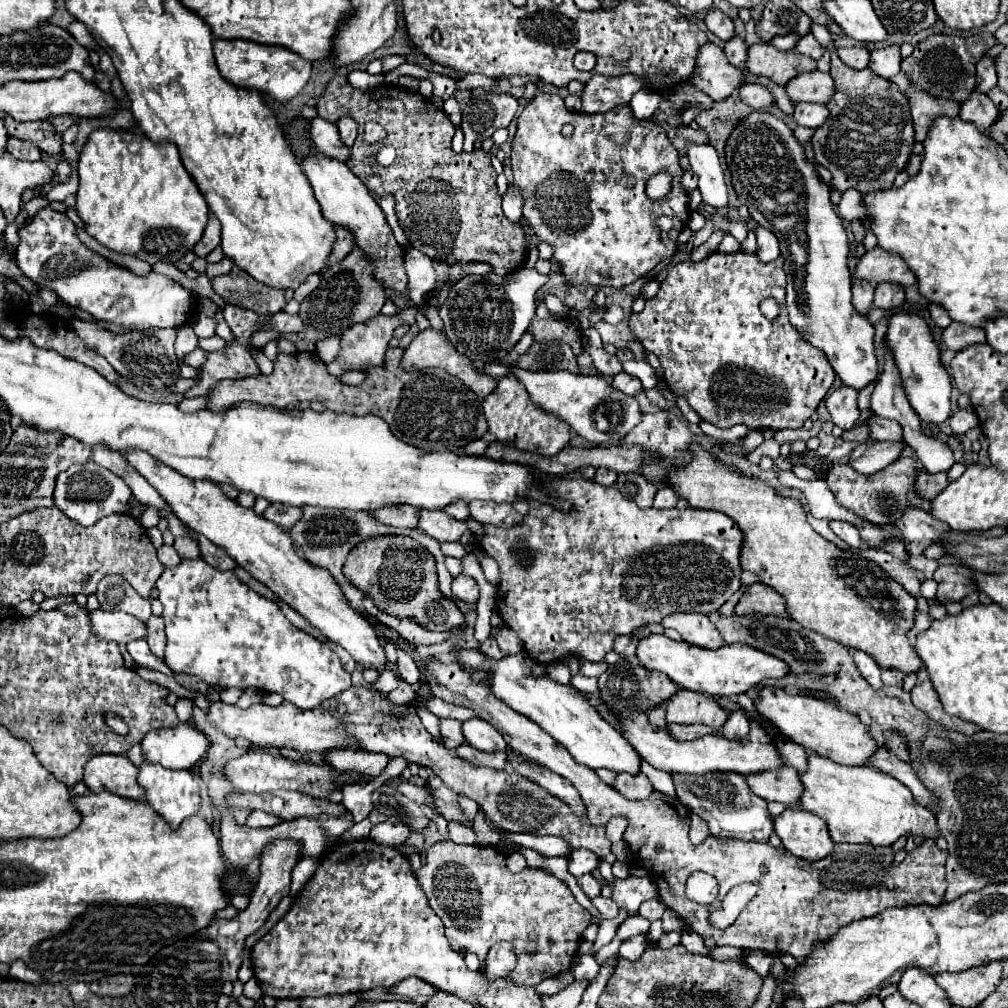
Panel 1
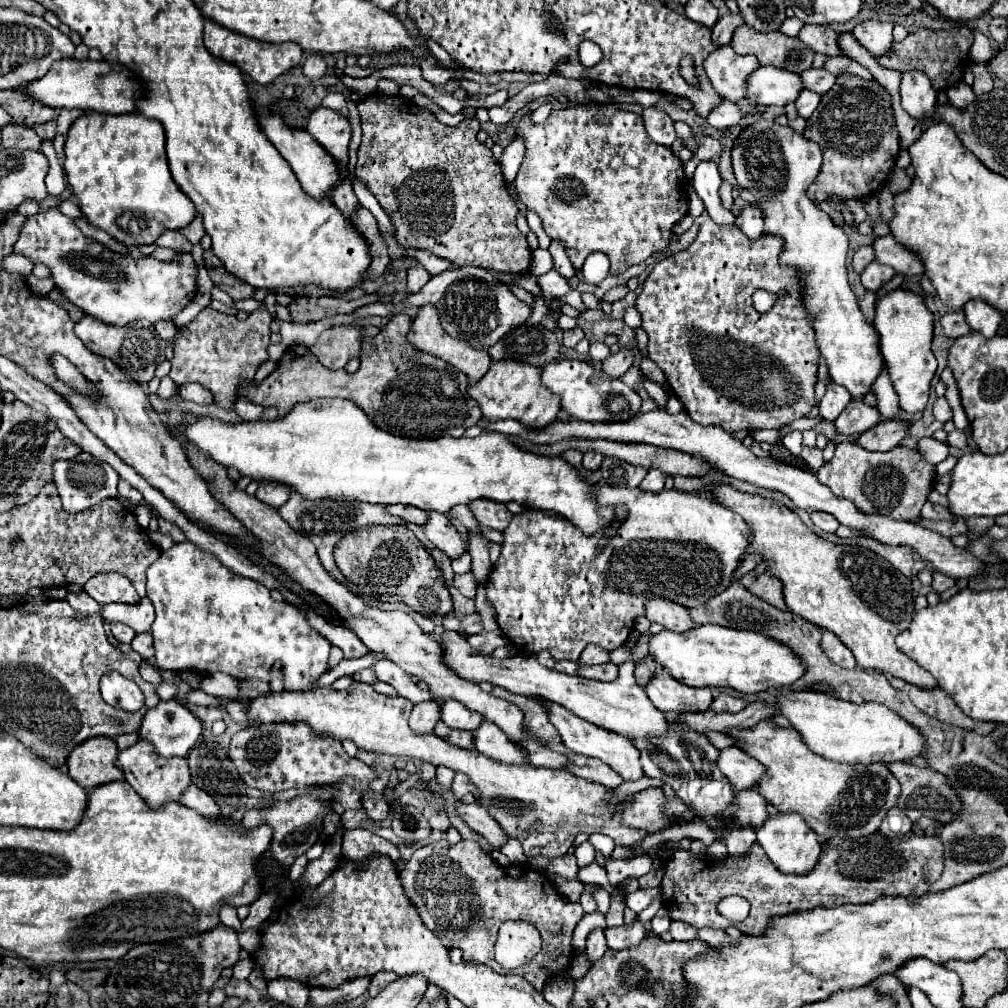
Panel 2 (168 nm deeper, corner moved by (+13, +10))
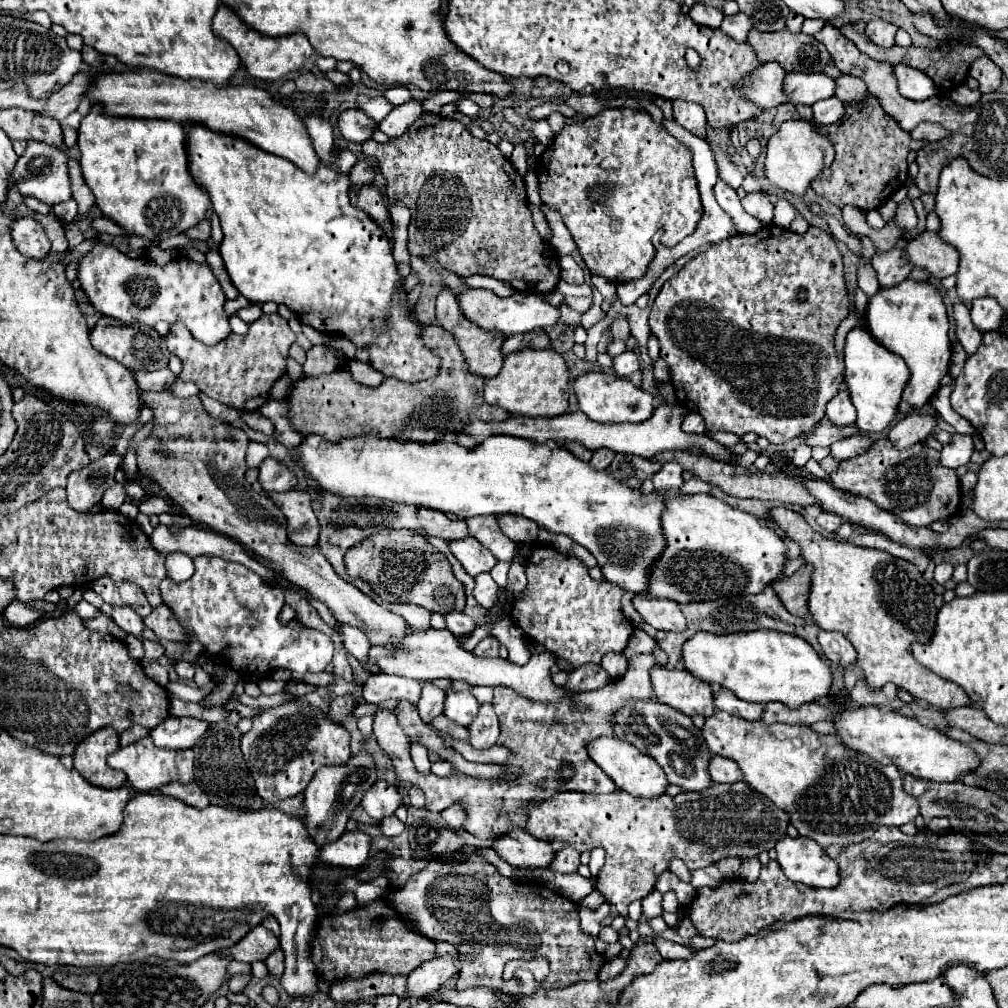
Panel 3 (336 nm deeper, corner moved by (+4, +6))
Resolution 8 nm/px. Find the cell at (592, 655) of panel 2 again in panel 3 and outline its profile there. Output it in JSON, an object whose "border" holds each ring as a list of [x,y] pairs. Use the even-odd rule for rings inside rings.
{"border":[[[619,652],[619,654],[605,654],[603,660],[601,660],[601,666],[613,680],[617,680],[617,678],[621,678],[627,672],[629,662],[627,662],[625,654]]]}

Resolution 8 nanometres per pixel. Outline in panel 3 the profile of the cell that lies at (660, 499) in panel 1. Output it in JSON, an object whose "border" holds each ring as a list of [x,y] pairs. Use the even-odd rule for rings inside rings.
{"border":[[[667,462],[661,466],[661,470],[653,476],[653,484],[657,490],[663,492],[677,492],[683,486],[683,468],[677,462]]]}

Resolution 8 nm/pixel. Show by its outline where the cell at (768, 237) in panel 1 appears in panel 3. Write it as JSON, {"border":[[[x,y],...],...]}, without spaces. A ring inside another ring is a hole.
{"border":[[[757,190],[757,192],[751,192],[747,194],[743,200],[741,200],[745,212],[749,212],[751,216],[759,218],[763,224],[771,224],[771,218],[773,218],[773,204],[769,200],[769,194],[765,190]]]}

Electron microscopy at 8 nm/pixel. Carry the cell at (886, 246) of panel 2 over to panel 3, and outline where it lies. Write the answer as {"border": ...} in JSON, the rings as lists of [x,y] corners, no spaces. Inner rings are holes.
{"border":[[[923,232],[907,244],[905,252],[913,266],[925,268],[937,278],[953,276],[959,270],[959,252],[955,252],[937,232]]]}

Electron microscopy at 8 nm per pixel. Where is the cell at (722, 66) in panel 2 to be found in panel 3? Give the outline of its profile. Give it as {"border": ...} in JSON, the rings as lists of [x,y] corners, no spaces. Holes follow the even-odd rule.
{"border":[[[761,64],[761,68],[753,70],[751,76],[745,78],[745,84],[741,88],[743,96],[747,96],[751,102],[759,104],[761,108],[773,108],[787,104],[787,94],[783,92],[783,80],[785,80],[785,70],[775,64]]]}

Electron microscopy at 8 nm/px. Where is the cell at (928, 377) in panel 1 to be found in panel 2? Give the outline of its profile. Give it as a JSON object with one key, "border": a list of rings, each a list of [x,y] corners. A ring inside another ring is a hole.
{"border":[[[894,290],[876,302],[874,328],[880,334],[880,352],[888,366],[892,384],[900,396],[900,406],[908,414],[924,412],[932,378],[936,374],[936,358],[932,354],[932,312],[924,306],[922,298],[910,290]]]}

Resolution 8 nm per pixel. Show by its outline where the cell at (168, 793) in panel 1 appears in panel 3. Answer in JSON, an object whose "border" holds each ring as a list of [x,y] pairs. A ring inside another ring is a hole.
{"border":[[[151,736],[141,738],[129,746],[117,748],[111,756],[107,756],[107,764],[127,774],[127,782],[139,792],[151,792],[161,788],[167,782],[191,782],[193,780],[193,750],[165,750],[157,748]]]}

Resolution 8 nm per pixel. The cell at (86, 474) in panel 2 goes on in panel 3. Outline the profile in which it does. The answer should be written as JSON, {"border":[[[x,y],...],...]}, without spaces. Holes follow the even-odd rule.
{"border":[[[121,440],[113,452],[105,454],[97,462],[91,462],[87,468],[75,470],[69,476],[67,502],[73,510],[85,512],[95,504],[101,504],[103,492],[115,484],[115,472],[123,460],[123,454],[125,446]]]}

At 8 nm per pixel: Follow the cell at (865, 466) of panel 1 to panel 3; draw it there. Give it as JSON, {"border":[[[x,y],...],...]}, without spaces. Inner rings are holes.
{"border":[[[911,412],[905,418],[901,418],[889,432],[889,440],[895,448],[905,450],[917,442],[923,442],[933,428],[937,426],[937,416],[927,412]]]}

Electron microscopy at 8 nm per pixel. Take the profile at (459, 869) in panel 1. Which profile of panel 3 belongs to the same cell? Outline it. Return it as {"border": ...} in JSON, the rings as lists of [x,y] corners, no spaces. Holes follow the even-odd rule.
{"border":[[[453,854],[451,862],[429,862],[427,868],[409,878],[405,888],[391,892],[387,900],[399,914],[411,914],[427,938],[443,940],[455,946],[461,960],[457,990],[467,990],[471,986],[501,986],[503,966],[509,960],[531,960],[539,956],[547,958],[551,972],[543,982],[545,988],[567,988],[581,980],[595,980],[599,968],[605,964],[605,960],[595,950],[593,938],[583,936],[579,930],[579,906],[575,902],[545,888],[541,882],[533,880],[519,884],[509,880],[501,876],[493,864],[477,854],[467,856],[467,860],[463,860],[463,854]]]}

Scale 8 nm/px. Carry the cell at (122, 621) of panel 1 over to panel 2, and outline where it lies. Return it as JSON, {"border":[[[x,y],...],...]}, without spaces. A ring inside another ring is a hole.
{"border":[[[142,598],[138,604],[104,604],[100,606],[100,616],[106,624],[122,622],[134,632],[148,632],[154,622],[154,606],[148,598]]]}

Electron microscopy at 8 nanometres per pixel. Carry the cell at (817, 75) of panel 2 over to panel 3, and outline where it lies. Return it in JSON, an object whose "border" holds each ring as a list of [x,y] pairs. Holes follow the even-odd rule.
{"border":[[[839,76],[837,78],[837,92],[835,96],[843,102],[849,102],[849,104],[857,104],[857,102],[863,102],[863,98],[869,96],[867,92],[867,86],[863,84],[863,80],[855,78],[855,76]]]}

